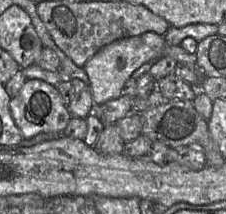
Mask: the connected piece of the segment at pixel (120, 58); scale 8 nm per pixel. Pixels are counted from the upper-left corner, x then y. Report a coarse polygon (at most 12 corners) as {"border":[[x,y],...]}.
{"border":[[153,32],[104,46],[83,67],[94,105],[120,97],[150,60],[196,68],[195,54]]}

